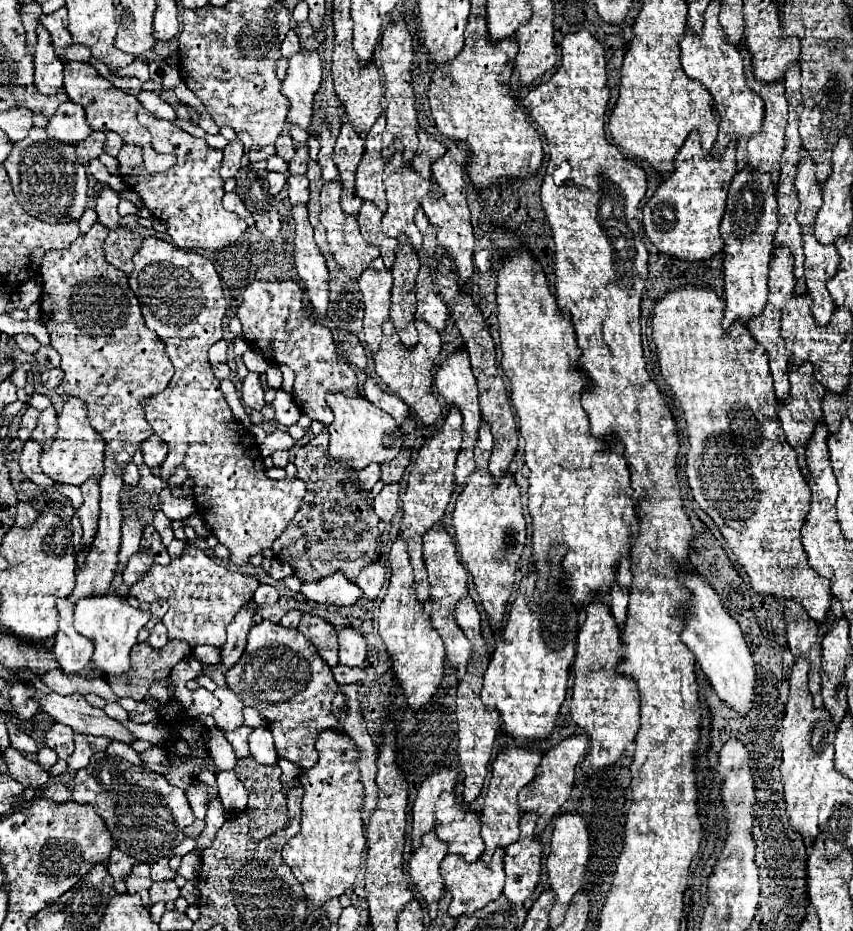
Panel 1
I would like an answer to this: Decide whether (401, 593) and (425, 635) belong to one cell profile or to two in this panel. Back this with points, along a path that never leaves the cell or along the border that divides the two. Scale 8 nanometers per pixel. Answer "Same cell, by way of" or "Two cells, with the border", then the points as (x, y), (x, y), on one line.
Same cell, by way of (415, 612)

